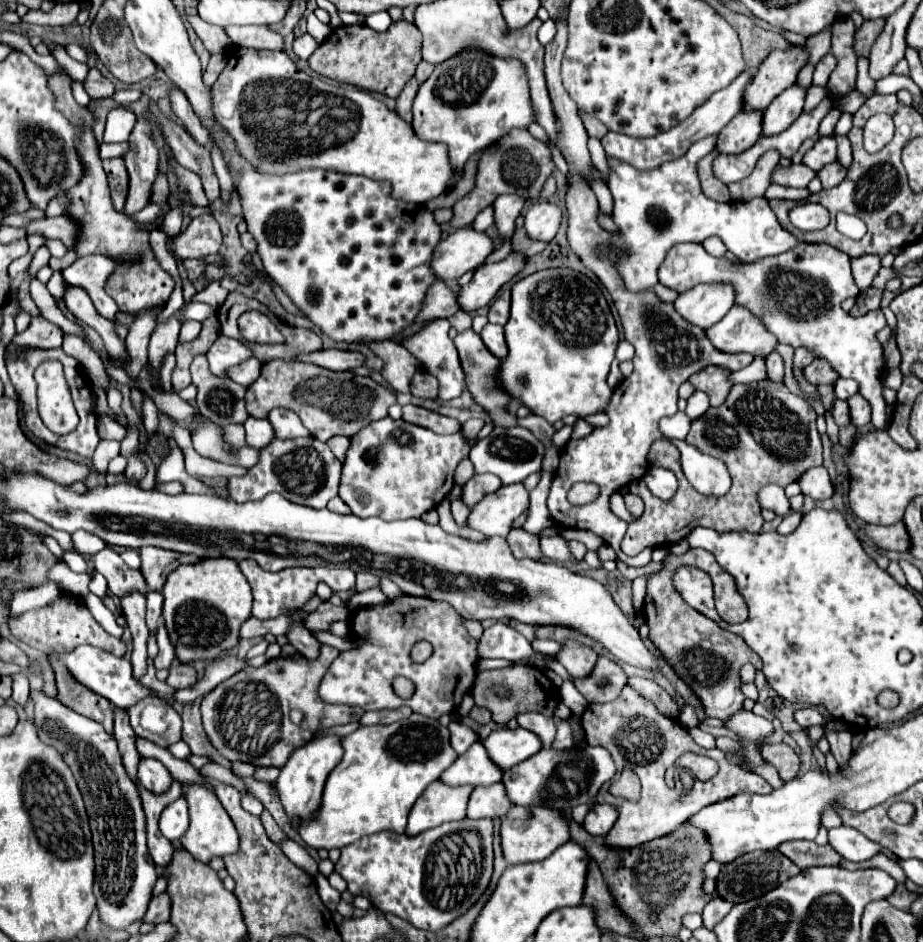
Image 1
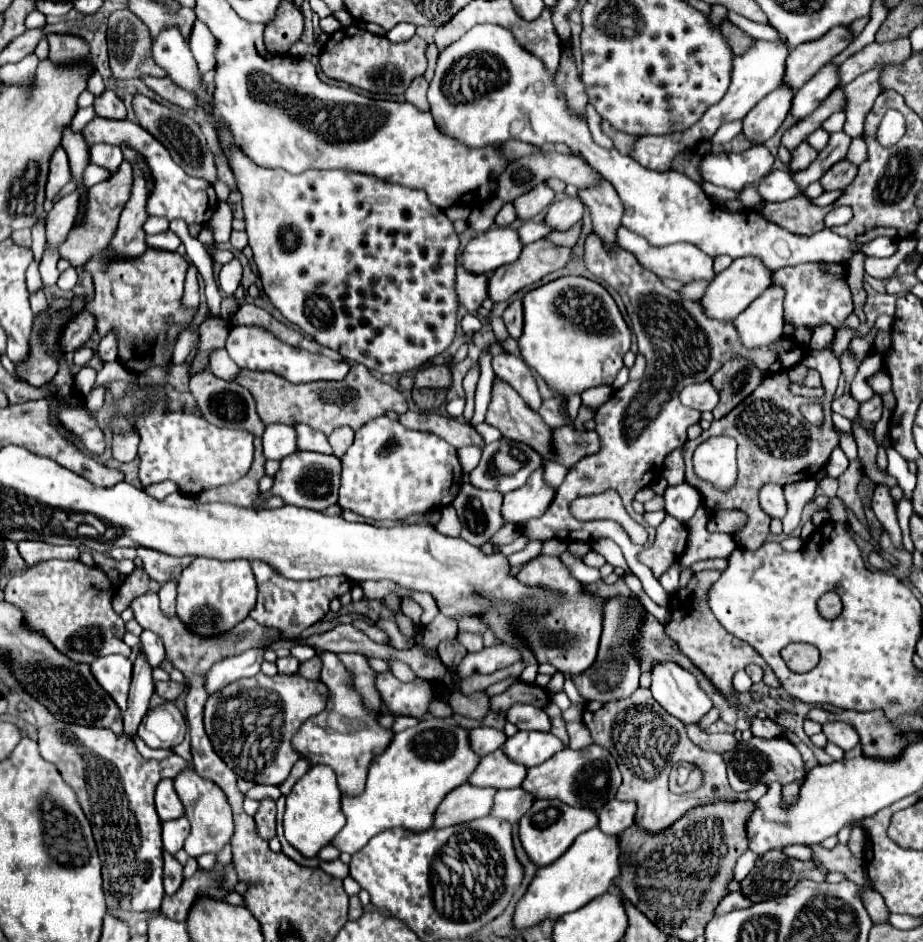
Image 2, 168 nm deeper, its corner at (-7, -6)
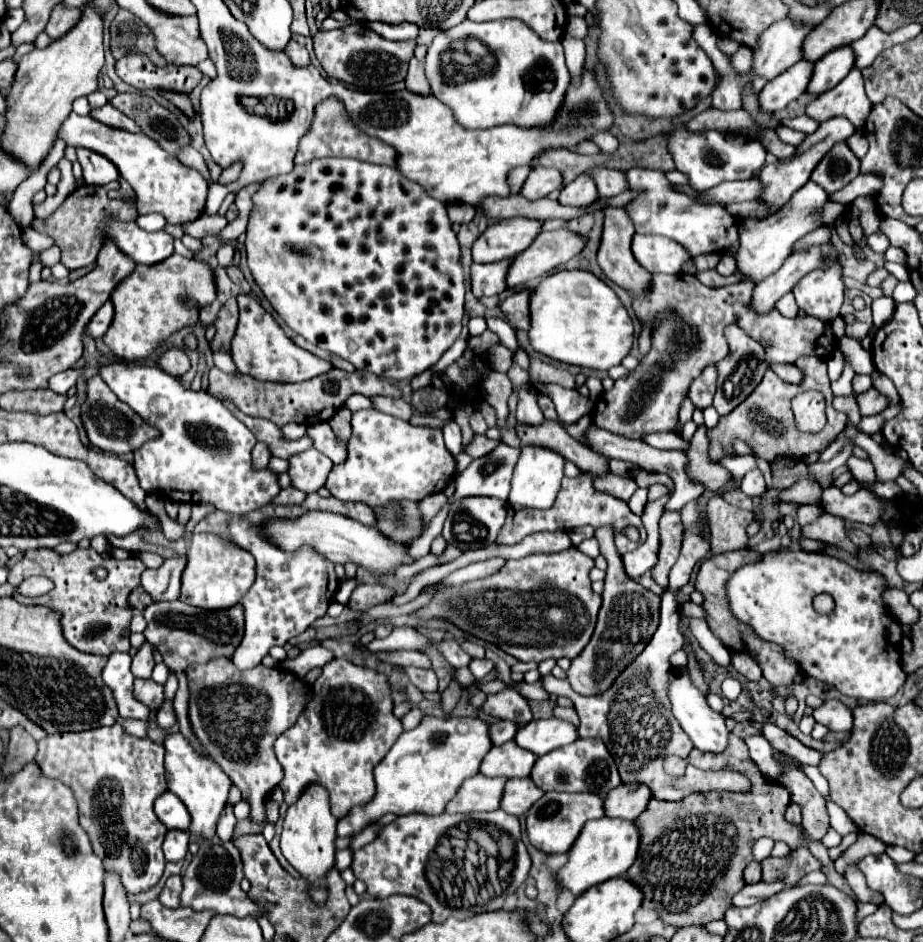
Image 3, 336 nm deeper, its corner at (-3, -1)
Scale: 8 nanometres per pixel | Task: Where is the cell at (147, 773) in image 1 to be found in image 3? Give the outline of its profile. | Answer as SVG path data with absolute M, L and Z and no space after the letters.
M165 791L155 799L155 813L161 819L161 823L167 825L167 829L187 831L191 823L189 811L185 811L185 805L181 803L181 799L177 799L171 791Z

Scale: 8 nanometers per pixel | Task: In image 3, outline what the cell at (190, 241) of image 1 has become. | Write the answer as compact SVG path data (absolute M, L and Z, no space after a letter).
M223 245L223 247L217 251L218 265L221 265L221 267L229 267L231 261L233 261L233 253L235 253L235 251L233 251L231 245Z

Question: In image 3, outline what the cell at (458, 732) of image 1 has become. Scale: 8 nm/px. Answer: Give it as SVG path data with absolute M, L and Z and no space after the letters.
M497 721L497 723L491 723L489 727L489 737L493 739L493 745L503 745L511 741L515 733L517 733L517 725L511 721Z

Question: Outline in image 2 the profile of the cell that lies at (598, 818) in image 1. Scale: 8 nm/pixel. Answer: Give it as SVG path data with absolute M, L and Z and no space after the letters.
M613 798L599 812L599 828L605 834L619 836L623 830L627 830L629 826L635 824L635 812L637 812L635 802L621 802L621 800Z

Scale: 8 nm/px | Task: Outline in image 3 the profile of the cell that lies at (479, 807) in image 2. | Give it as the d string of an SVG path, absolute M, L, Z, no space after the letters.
M475 775L473 779L465 779L461 791L449 801L445 813L473 813L473 811L493 811L499 809L499 801L503 795L505 777L489 779L485 775Z

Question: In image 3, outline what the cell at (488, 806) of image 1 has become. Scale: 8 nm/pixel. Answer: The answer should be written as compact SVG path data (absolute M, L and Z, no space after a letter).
M525 777L525 779L509 779L505 783L505 791L501 797L501 809L509 815L521 817L523 813L527 813L527 809L541 799L543 791L539 787L535 787L535 783Z

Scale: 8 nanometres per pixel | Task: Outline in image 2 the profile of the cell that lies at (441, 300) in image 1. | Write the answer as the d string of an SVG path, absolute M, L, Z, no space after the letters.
M457 266L457 296L461 306L469 312L479 310L479 306L489 298L489 276L465 272L463 266Z

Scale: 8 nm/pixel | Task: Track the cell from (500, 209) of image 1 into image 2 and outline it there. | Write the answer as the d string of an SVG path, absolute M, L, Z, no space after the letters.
M541 182L541 184L537 184L537 188L519 196L513 204L515 204L517 216L523 220L529 220L535 214L539 214L541 210L545 210L553 200L555 200L555 192L547 186L547 182Z

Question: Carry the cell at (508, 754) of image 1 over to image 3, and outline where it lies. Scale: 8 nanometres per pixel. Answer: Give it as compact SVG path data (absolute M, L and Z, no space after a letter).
M551 717L551 719L537 719L527 723L525 727L519 727L515 743L531 751L533 755L541 757L553 749L573 743L577 737L579 735L571 723Z

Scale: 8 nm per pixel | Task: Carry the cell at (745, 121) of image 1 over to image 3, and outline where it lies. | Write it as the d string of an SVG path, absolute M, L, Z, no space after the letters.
M801 59L799 63L789 67L785 73L771 79L759 93L761 113L775 113L785 109L791 101L795 101L801 93L805 93L811 73L813 73L813 63Z

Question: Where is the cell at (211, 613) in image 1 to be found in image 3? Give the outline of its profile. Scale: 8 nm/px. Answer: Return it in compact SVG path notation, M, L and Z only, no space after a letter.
M213 533L193 535L187 551L187 565L181 577L181 595L179 601L217 611L241 603L255 579L255 559L241 547L229 545L225 539Z

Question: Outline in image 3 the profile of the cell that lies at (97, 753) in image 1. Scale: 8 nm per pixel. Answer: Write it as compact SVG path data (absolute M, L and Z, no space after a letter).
M119 723L111 727L97 727L77 733L47 735L39 743L35 761L39 763L45 777L53 777L71 787L79 805L79 823L87 831L95 855L103 861L105 871L119 875L121 885L127 893L143 893L157 885L165 869L165 857L161 851L167 827L157 819L153 811L153 801L167 789L163 755L165 749L151 739L139 739L127 735Z

